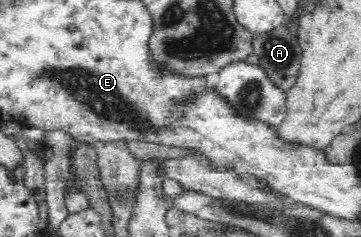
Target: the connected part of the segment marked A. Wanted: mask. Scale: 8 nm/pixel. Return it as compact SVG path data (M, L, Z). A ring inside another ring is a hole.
M286 25L266 31L266 34L253 35L254 53L259 56L258 64L266 71L266 74L279 88L285 92L294 86L295 78L301 65L302 49L298 37L292 35Z

